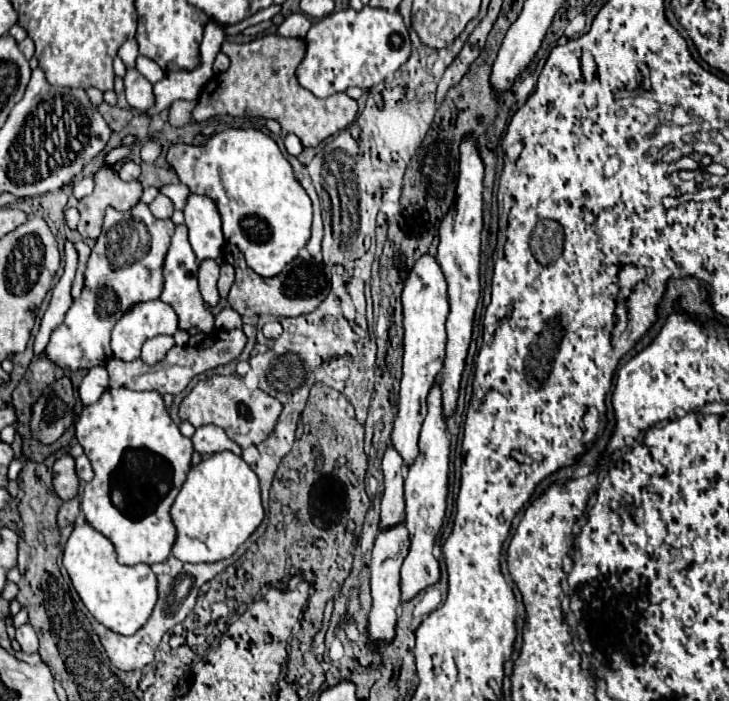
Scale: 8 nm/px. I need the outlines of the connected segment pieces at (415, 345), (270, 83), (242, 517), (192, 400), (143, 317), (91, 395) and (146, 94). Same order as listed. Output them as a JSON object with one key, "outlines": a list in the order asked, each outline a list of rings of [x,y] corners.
{"outlines":[[[[423,255],[415,261],[413,269],[403,279],[403,377],[399,387],[399,411],[395,417],[395,427],[391,433],[391,443],[399,453],[403,453],[405,463],[415,459],[419,453],[419,425],[427,415],[427,393],[431,389],[431,381],[439,377],[443,369],[445,357],[445,319],[449,315],[449,299],[447,299],[447,281],[441,271],[441,265],[433,255]]],[[[263,35],[251,43],[223,43],[223,53],[229,55],[231,67],[213,77],[201,91],[199,101],[191,113],[195,123],[205,123],[211,117],[241,115],[275,119],[283,135],[295,133],[303,147],[317,147],[329,135],[345,129],[357,115],[357,103],[347,93],[335,93],[327,99],[315,97],[295,81],[295,69],[305,53],[303,39],[289,39],[281,35]]],[[[215,453],[191,467],[169,515],[177,529],[173,545],[173,555],[177,559],[185,563],[213,563],[227,559],[263,521],[259,479],[235,453]]],[[[211,375],[203,381],[199,381],[187,397],[181,401],[179,407],[179,417],[181,421],[189,421],[193,427],[201,427],[207,423],[213,423],[221,429],[225,429],[227,437],[231,437],[241,449],[247,449],[249,445],[259,445],[273,429],[275,421],[281,413],[279,401],[275,397],[267,395],[261,389],[247,389],[245,383],[237,375]]],[[[155,299],[135,305],[115,325],[111,333],[113,357],[135,361],[141,355],[141,345],[155,335],[175,335],[177,317],[171,305]]],[[[91,367],[89,373],[83,377],[83,383],[79,385],[79,399],[83,405],[93,405],[99,401],[103,391],[107,389],[109,377],[105,367]]],[[[127,69],[123,83],[125,83],[125,93],[127,93],[127,103],[133,109],[147,111],[153,101],[153,93],[151,93],[153,85],[137,69]]]]}

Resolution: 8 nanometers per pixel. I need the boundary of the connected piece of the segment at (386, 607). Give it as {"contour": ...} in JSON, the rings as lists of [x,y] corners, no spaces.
{"contour":[[[397,523],[393,527],[381,529],[375,547],[373,547],[373,557],[369,563],[371,569],[371,595],[373,595],[373,607],[369,613],[369,637],[373,641],[391,641],[395,637],[395,623],[397,623],[397,607],[401,603],[401,587],[399,587],[399,569],[403,559],[409,553],[409,533],[405,523]]]}

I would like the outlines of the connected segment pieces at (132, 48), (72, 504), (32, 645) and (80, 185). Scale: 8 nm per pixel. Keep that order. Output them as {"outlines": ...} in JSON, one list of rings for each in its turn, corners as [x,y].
{"outlines":[[[[127,39],[121,49],[119,49],[119,57],[123,59],[123,63],[127,67],[133,67],[135,65],[135,59],[137,59],[137,41],[135,39]]],[[[73,497],[73,499],[69,499],[69,501],[65,501],[63,505],[61,505],[61,509],[59,509],[59,515],[57,515],[57,523],[59,523],[59,527],[63,529],[65,525],[71,525],[71,523],[75,523],[75,519],[77,519],[77,515],[79,515],[79,499],[77,497]]],[[[29,623],[17,627],[17,635],[15,635],[15,639],[19,641],[19,645],[21,645],[21,649],[23,649],[25,653],[35,653],[35,651],[39,649],[37,633],[35,633],[35,629],[33,629]]],[[[81,179],[81,181],[77,181],[77,185],[75,185],[75,189],[73,189],[75,199],[83,199],[83,197],[87,197],[87,195],[91,195],[91,193],[93,193],[93,181],[91,181],[91,179]]]]}

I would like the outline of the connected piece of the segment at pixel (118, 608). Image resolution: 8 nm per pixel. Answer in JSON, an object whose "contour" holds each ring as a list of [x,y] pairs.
{"contour":[[[89,523],[75,525],[63,553],[63,565],[87,611],[107,629],[119,635],[133,635],[149,619],[157,601],[157,577],[149,565],[121,565],[113,543]]]}

